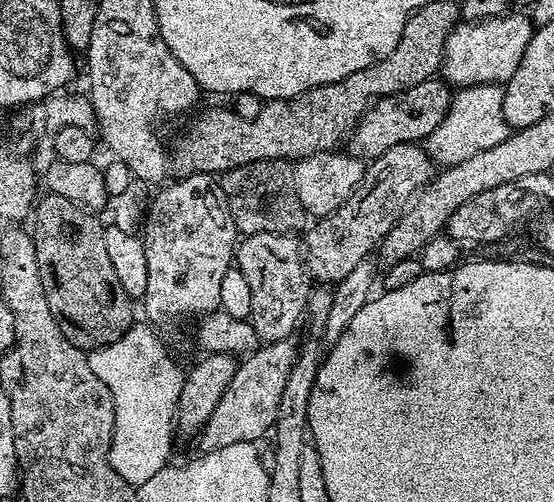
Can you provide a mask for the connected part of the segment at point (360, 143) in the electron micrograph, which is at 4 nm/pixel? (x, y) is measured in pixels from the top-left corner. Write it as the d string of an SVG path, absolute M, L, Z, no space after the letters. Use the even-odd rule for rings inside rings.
M441 78L425 79L395 95L378 100L348 136L349 154L363 161L379 159L388 149L405 143L421 144L449 111L452 91Z

